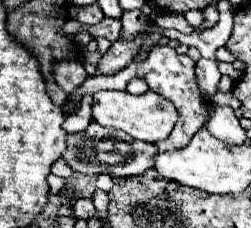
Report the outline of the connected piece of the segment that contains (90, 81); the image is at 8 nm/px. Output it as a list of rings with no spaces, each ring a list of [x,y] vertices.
[[[165,45],[165,47],[153,47],[151,53],[147,55],[147,59],[143,59],[143,61],[131,61],[125,69],[121,69],[119,73],[115,73],[111,77],[87,77],[83,81],[83,85],[79,89],[75,89],[73,95],[69,97],[69,105],[73,105],[73,109],[75,109],[85,95],[93,95],[93,93],[103,91],[103,89],[123,89],[127,85],[127,81],[133,79],[133,77],[145,79],[151,91],[167,97],[177,107],[177,111],[179,111],[179,121],[177,121],[171,137],[157,143],[159,153],[185,147],[191,141],[193,133],[201,125],[207,123],[207,119],[209,119],[209,105],[205,105],[203,97],[199,95],[199,87],[197,87],[197,81],[195,81],[195,61],[191,57],[187,57],[187,55],[179,55],[169,45]]]

